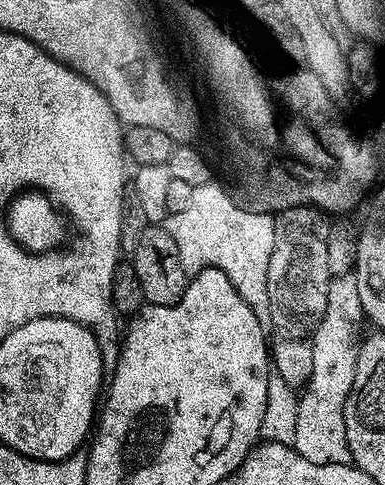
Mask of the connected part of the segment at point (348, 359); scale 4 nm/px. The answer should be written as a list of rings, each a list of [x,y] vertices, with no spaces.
[[[352,271],[346,275],[332,277],[329,281],[323,318],[311,337],[312,374],[295,404],[297,417],[293,420],[291,447],[307,462],[348,464],[353,459],[347,446],[345,402],[354,384],[358,354],[363,343],[359,334],[364,320],[356,273]]]

